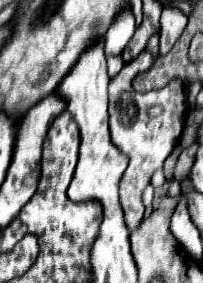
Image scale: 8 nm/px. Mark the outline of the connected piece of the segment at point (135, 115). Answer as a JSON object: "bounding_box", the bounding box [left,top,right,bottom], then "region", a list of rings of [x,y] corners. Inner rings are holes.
{"bounding_box":[109,50,185,230],"region":[[[143,50],[135,60],[127,62],[121,72],[111,78],[109,82],[109,128],[111,128],[111,140],[113,144],[129,156],[129,166],[121,178],[119,184],[119,194],[121,194],[121,206],[125,212],[125,222],[129,230],[133,230],[141,218],[143,218],[143,202],[141,194],[149,186],[149,180],[155,170],[163,168],[165,158],[171,154],[175,148],[181,132],[183,132],[183,120],[185,120],[185,84],[181,80],[171,80],[165,88],[153,90],[147,94],[137,94],[131,86],[131,80],[139,74],[149,70],[153,64],[153,56]],[[181,110],[183,110],[183,120],[181,120]]]}

